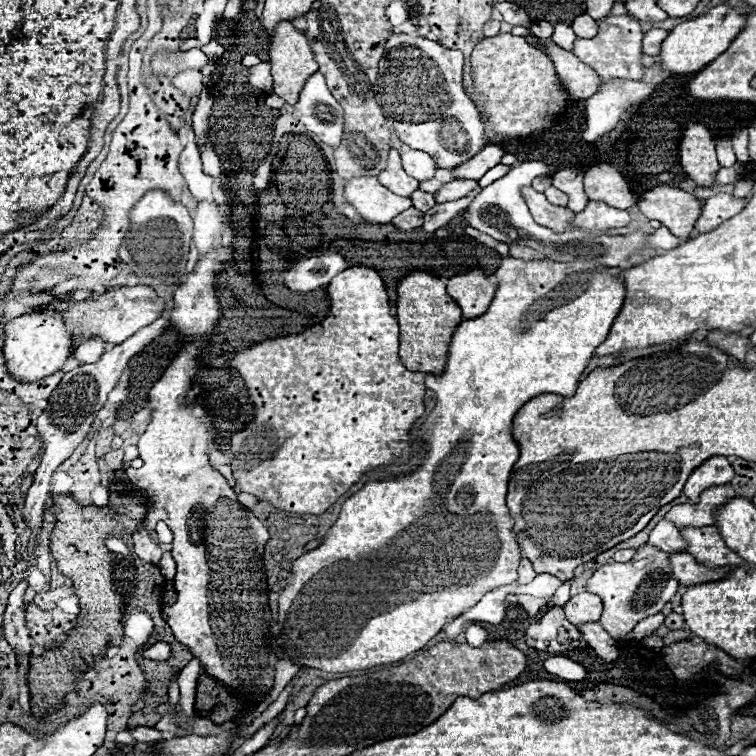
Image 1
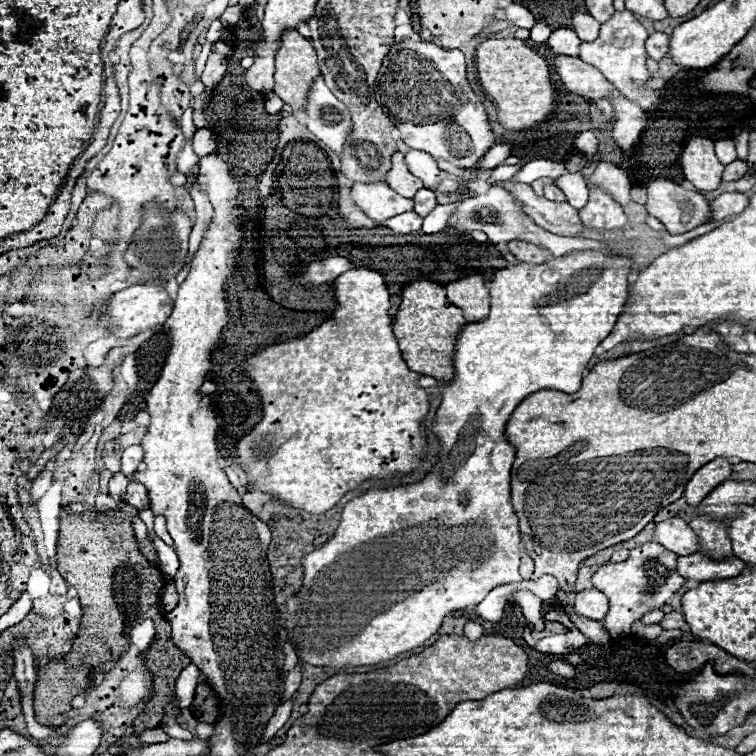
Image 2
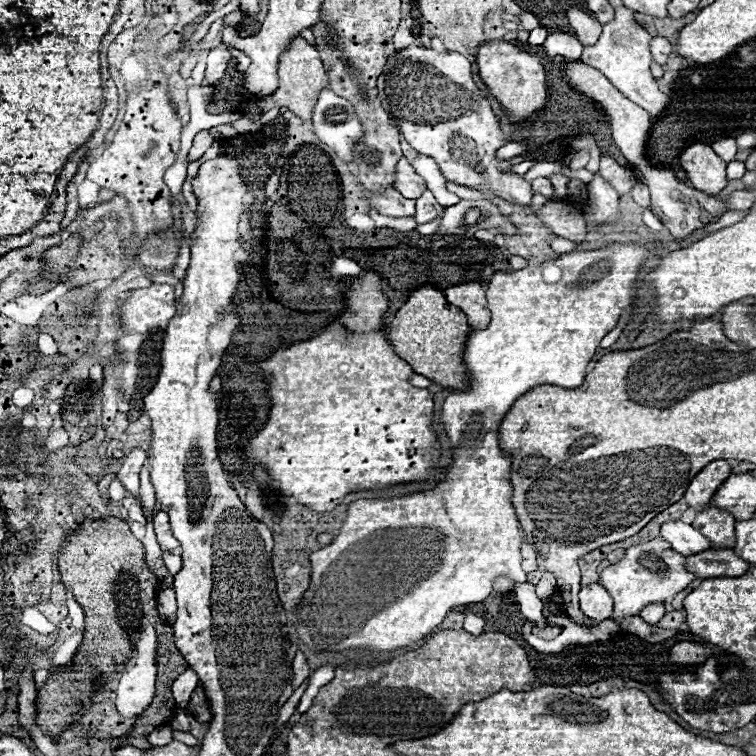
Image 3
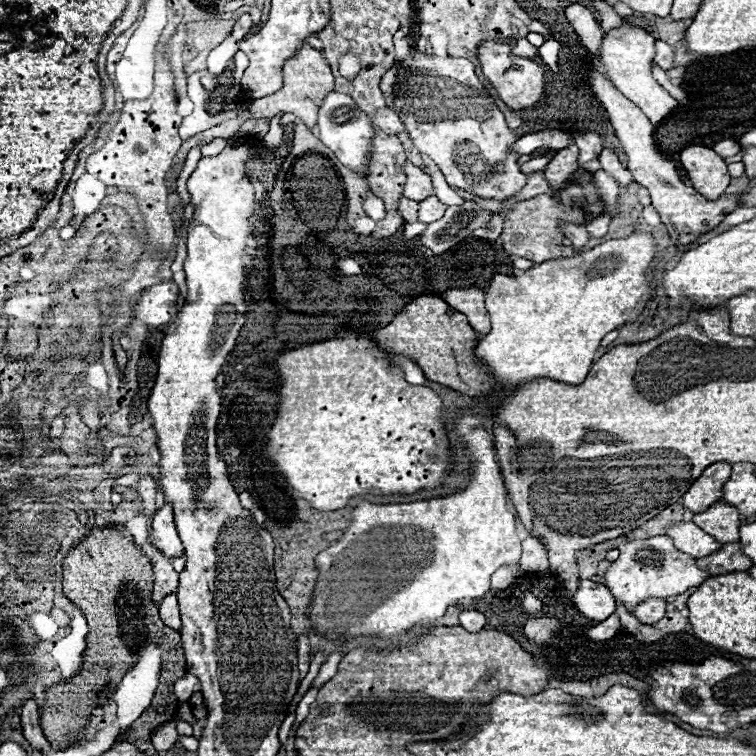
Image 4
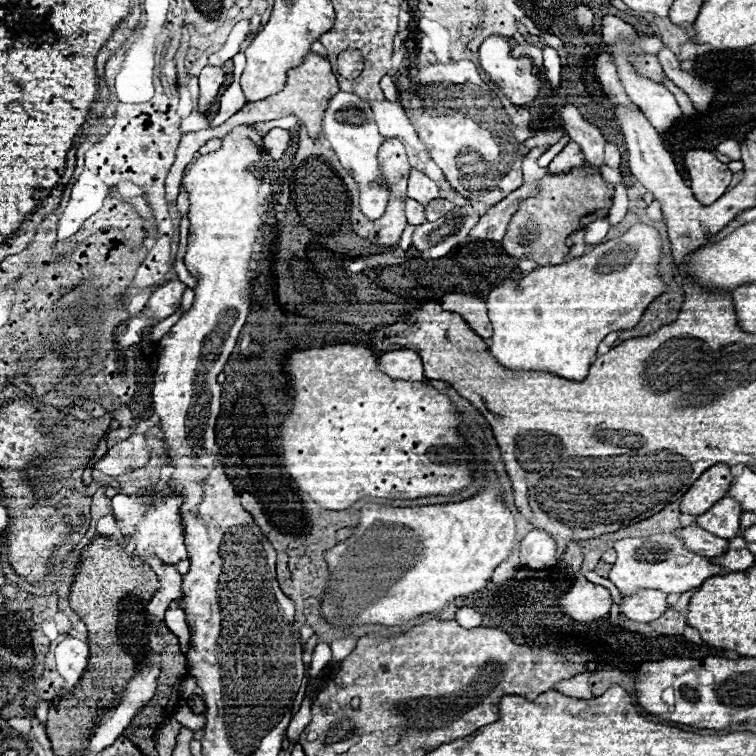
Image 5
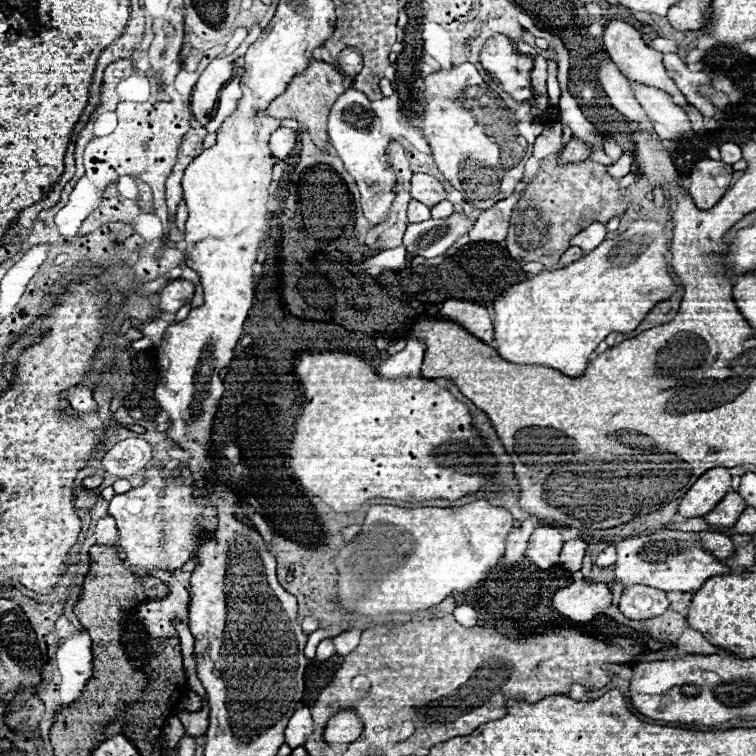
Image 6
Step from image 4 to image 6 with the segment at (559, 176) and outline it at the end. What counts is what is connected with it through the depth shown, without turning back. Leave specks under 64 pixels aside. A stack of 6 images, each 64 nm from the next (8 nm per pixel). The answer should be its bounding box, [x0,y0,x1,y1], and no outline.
[558,140,590,164]

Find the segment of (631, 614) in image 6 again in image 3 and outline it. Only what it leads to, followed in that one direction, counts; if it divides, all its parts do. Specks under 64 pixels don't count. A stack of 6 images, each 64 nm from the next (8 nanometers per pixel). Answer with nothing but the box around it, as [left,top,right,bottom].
[640,604,666,624]

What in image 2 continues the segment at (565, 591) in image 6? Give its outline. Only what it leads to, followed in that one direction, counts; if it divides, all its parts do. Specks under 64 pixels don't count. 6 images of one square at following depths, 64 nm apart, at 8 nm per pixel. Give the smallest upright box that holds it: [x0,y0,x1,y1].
[574,588,608,620]

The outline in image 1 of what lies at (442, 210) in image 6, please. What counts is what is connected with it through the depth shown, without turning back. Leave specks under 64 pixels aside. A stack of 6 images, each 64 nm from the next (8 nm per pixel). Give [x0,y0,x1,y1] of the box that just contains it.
[410,190,436,212]

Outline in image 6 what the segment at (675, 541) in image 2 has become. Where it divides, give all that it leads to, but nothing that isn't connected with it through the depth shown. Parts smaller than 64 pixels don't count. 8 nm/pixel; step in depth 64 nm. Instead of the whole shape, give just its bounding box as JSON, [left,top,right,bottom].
[698,530,734,560]

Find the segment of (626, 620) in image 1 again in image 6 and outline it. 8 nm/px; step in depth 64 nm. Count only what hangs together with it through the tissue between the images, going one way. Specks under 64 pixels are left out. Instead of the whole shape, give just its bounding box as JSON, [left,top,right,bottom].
[614,530,732,592]

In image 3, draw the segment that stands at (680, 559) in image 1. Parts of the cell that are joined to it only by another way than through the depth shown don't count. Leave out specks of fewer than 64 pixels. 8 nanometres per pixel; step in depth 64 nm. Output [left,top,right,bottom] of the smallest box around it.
[684,550,750,580]

